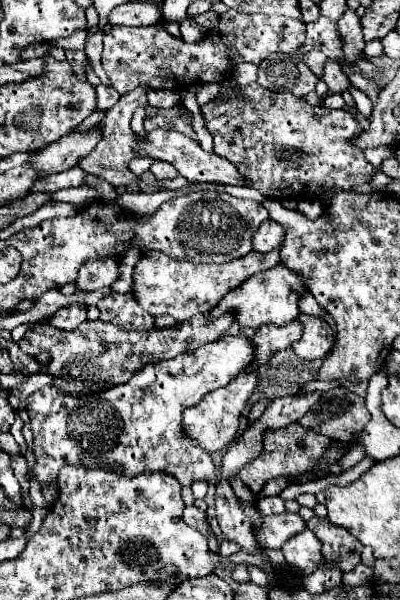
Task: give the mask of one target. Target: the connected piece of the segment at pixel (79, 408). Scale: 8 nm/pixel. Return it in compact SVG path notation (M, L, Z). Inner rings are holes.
M226 335L218 341L198 347L194 353L186 353L170 361L148 363L146 367L136 371L136 375L132 375L128 383L114 385L106 391L74 397L72 393L66 393L56 385L42 387L42 391L32 393L26 399L26 407L32 417L34 455L36 455L36 463L28 473L28 479L34 477L40 483L40 487L46 487L58 481L56 479L58 471L64 465L80 467L80 463L96 463L98 469L106 469L128 479L150 471L168 471L180 481L182 487L192 487L192 483L196 481L214 481L216 485L220 475L214 467L212 453L202 449L194 439L190 439L184 433L182 411L190 405L196 405L204 397L204 393L226 387L228 381L232 381L236 375L248 371L254 361L256 361L256 347L248 337Z

